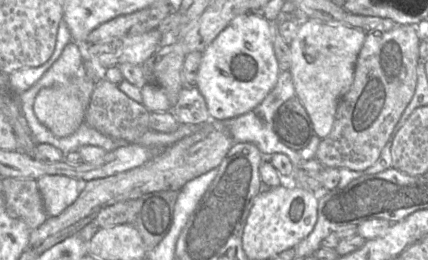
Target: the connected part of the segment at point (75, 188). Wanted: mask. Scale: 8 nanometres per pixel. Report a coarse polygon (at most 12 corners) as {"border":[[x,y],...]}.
{"border":[[65,175],[37,179],[48,217],[79,196],[79,182]]}

